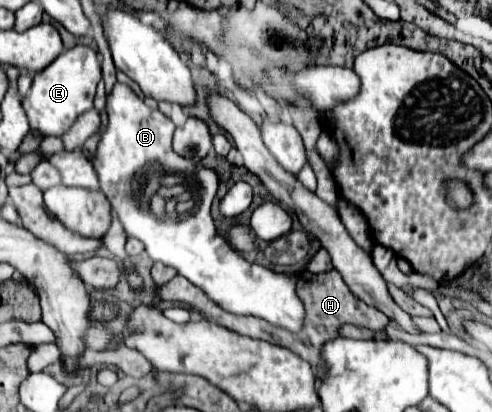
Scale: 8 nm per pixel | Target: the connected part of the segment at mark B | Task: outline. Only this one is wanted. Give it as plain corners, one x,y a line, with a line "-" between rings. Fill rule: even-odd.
116,83
112,93
108,95
106,111
108,111
108,127
100,137
98,153
92,163
98,173
102,193
110,201
126,233
144,243
146,253
152,261
160,261
168,267
174,267
178,275
184,275
188,281
200,287
216,305
220,305
228,313
260,317
274,327
286,329
290,333
300,333
306,325
306,309
302,299
296,293
294,275
274,273
262,265
248,263
246,259
240,257
238,251
232,249
232,245
224,237
216,233
216,225
210,217
210,205
218,191
218,177
212,169
198,169
194,161
186,161
172,151
170,141
174,133
174,123
170,121
170,117
166,117
160,109
148,107
128,85
122,85
122,83
-
146,163
166,163
168,173
160,173
156,181
152,181
152,177
146,181

